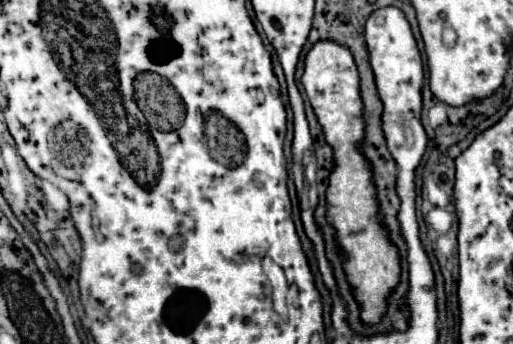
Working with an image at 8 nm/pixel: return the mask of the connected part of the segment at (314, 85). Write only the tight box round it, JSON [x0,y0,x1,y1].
[303,41,399,323]

